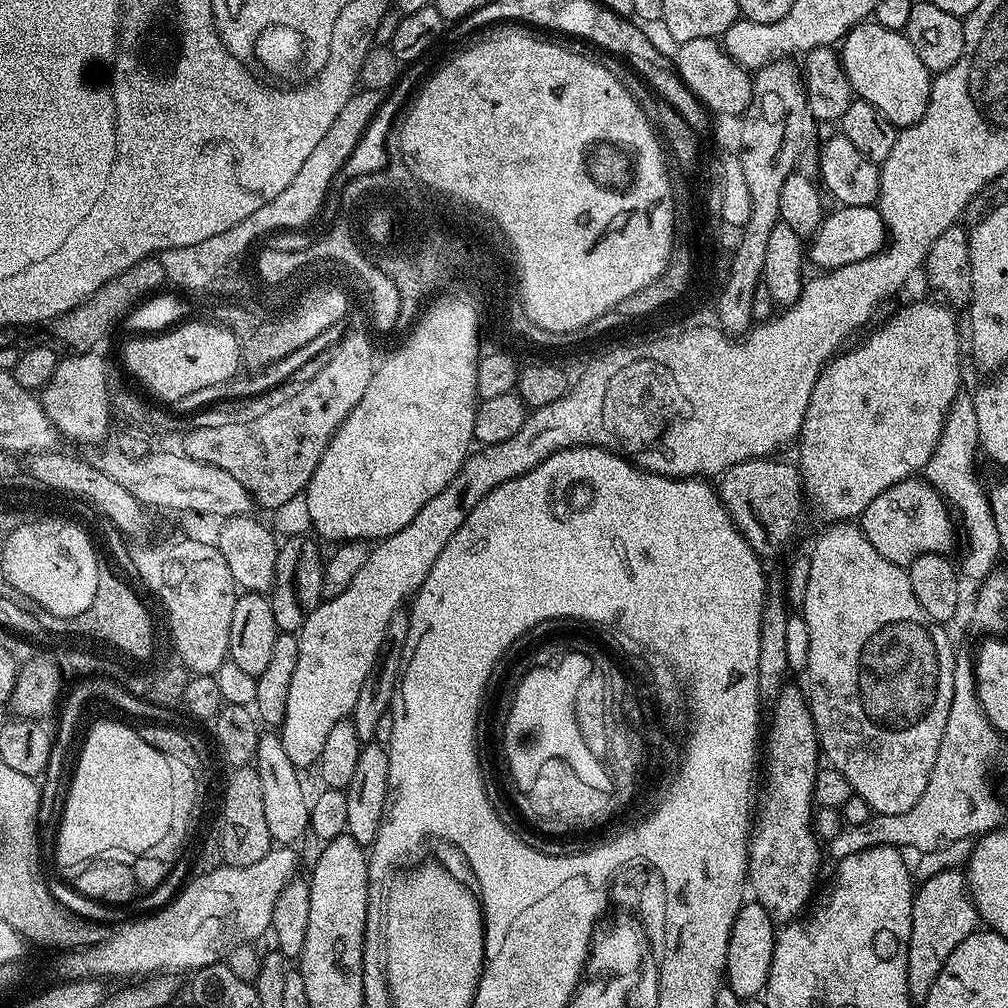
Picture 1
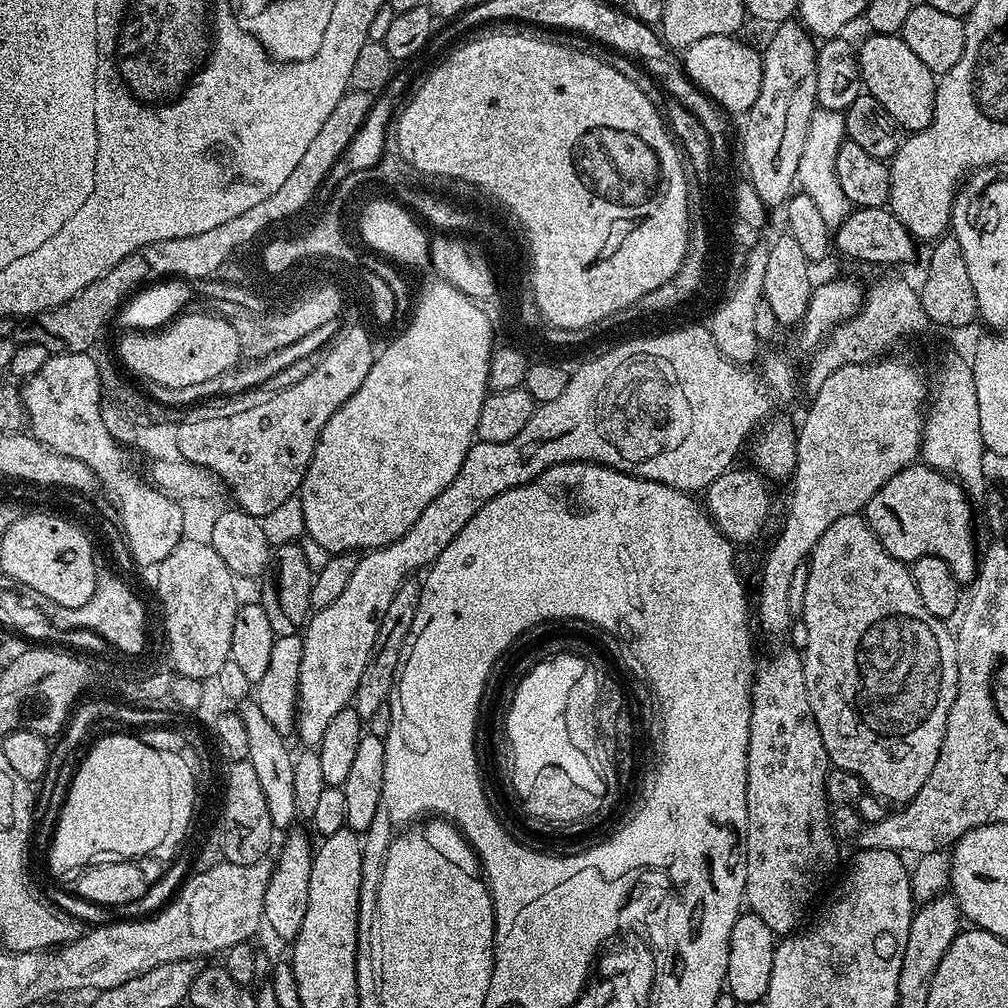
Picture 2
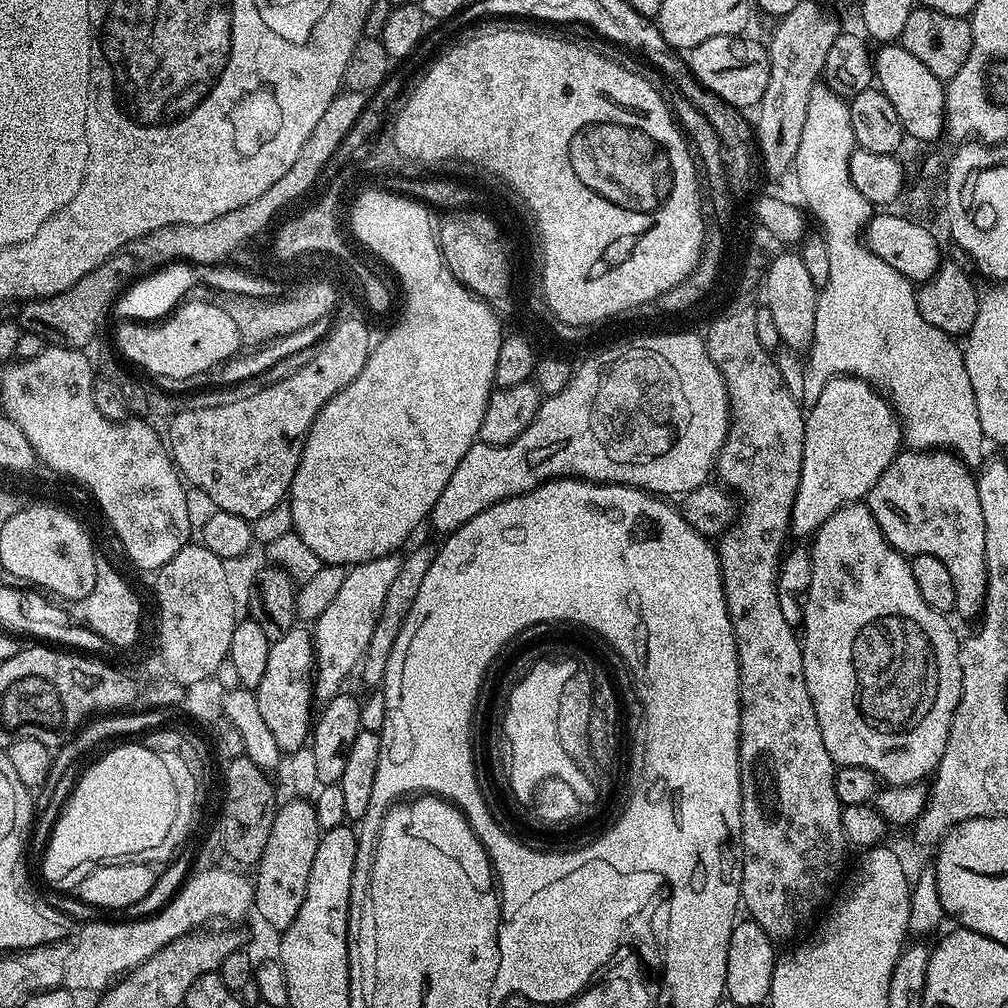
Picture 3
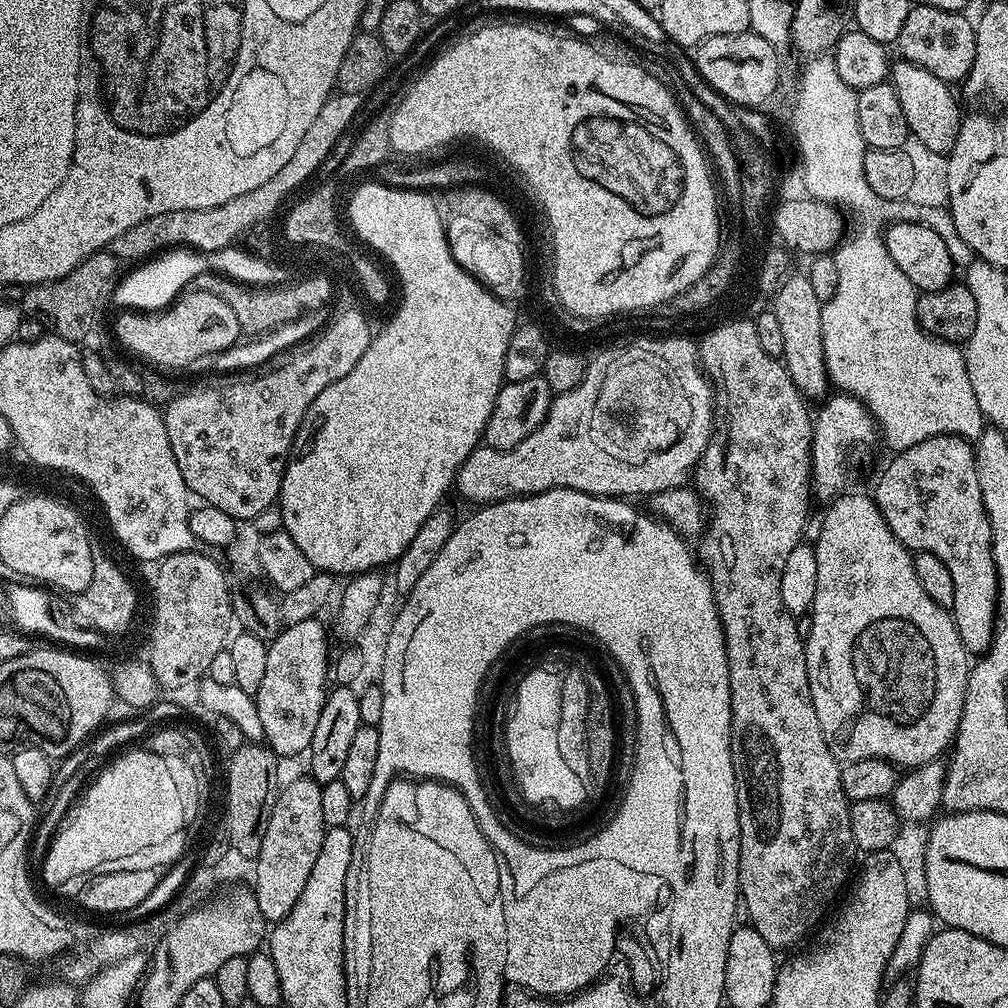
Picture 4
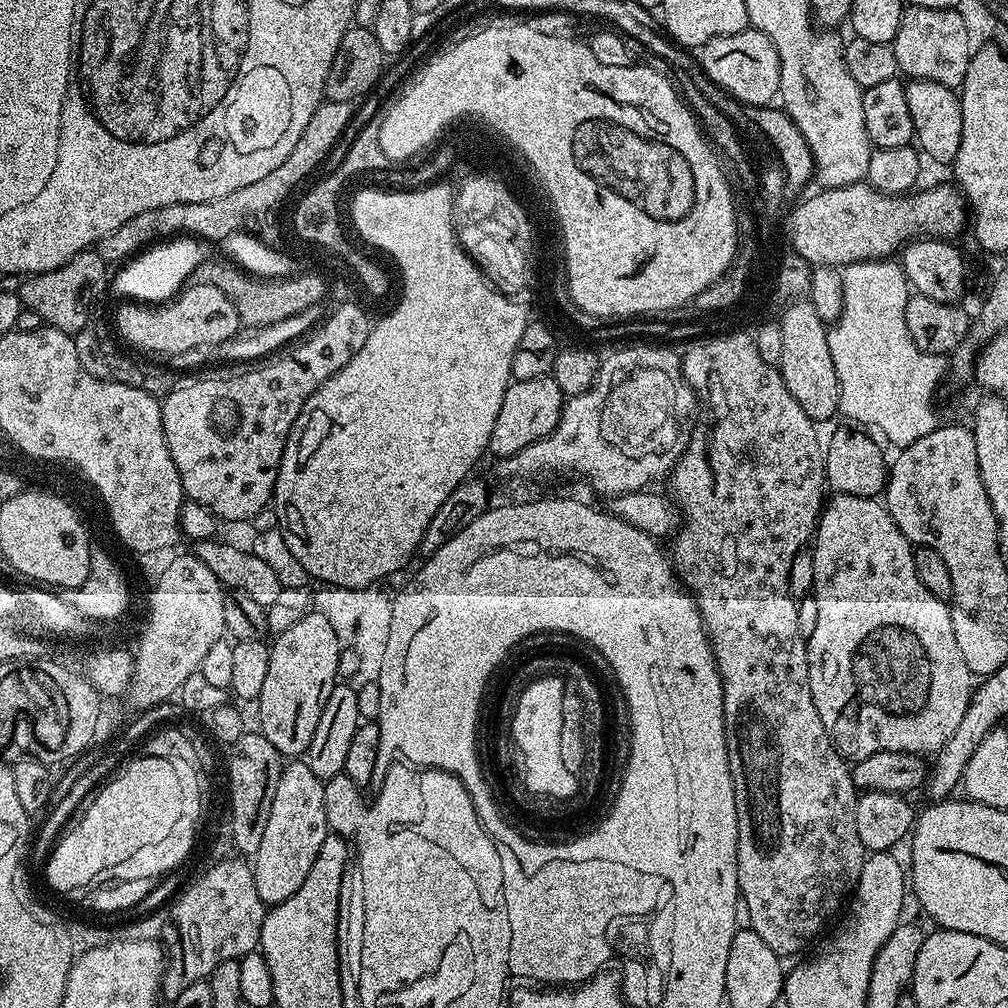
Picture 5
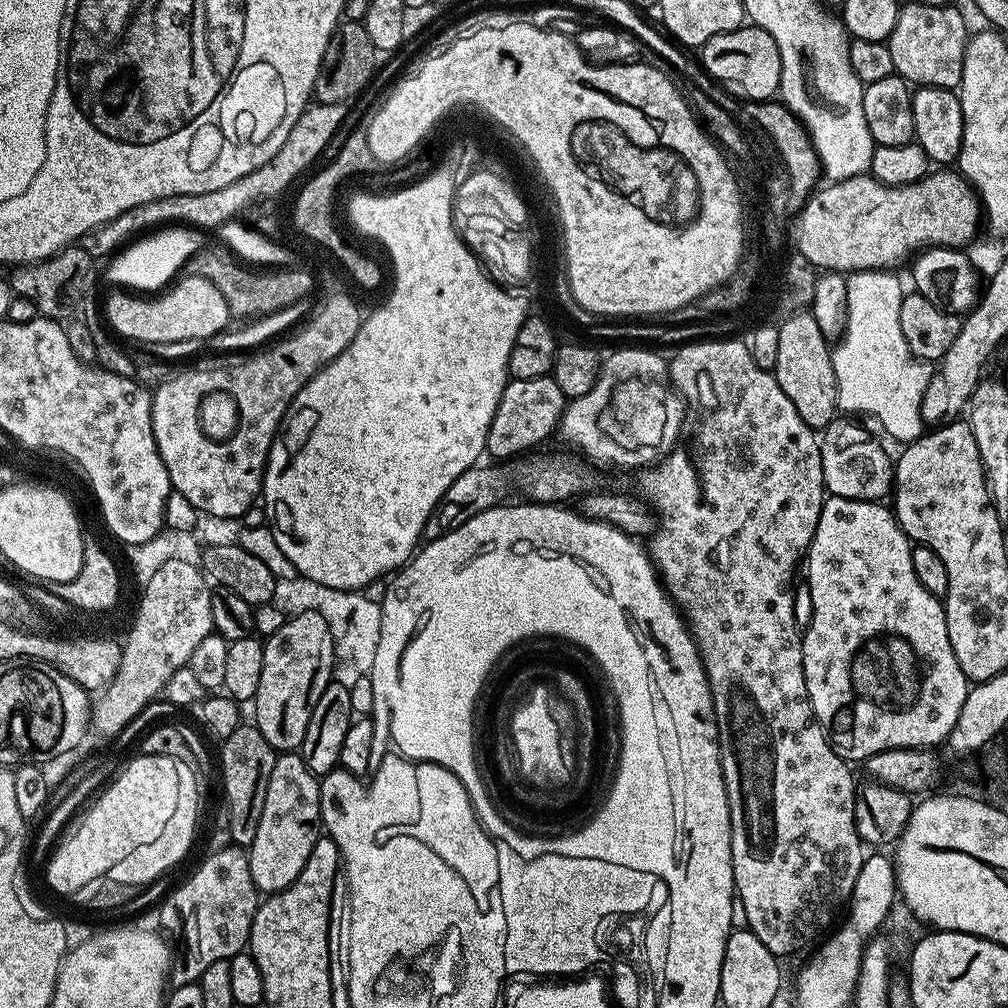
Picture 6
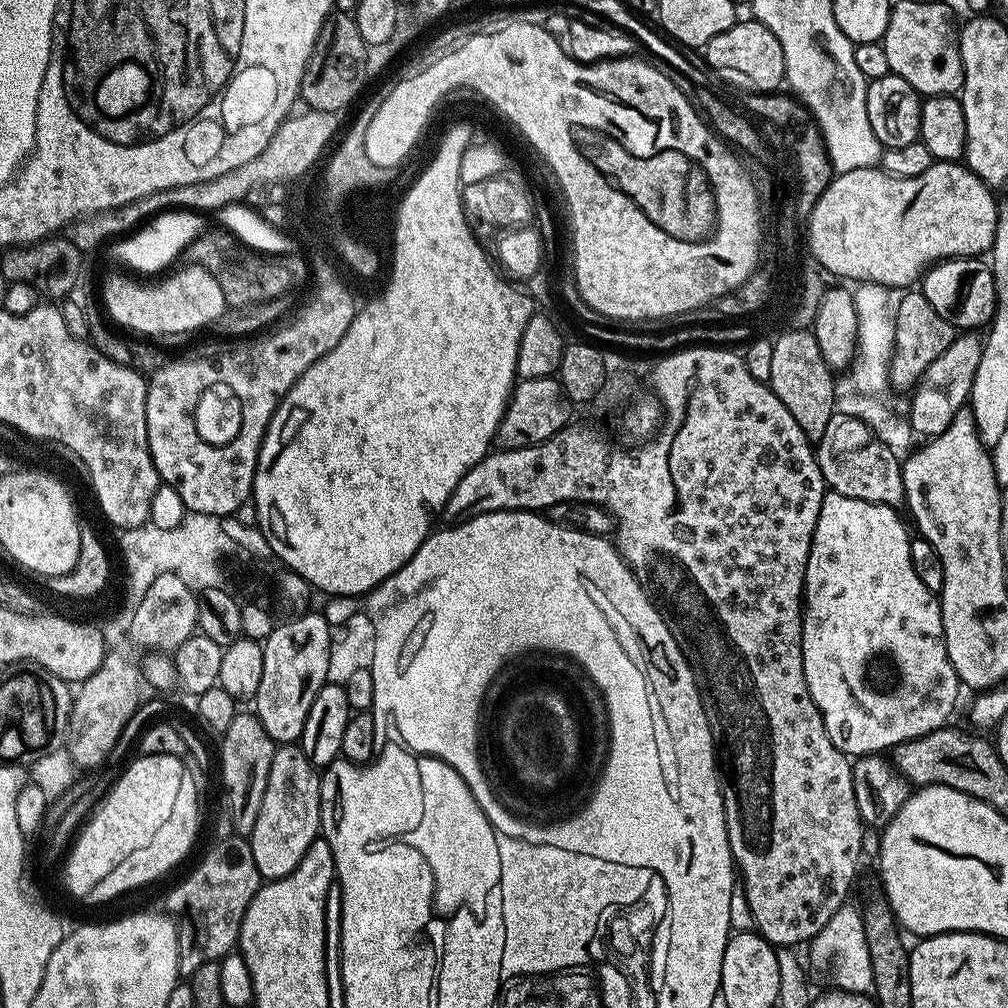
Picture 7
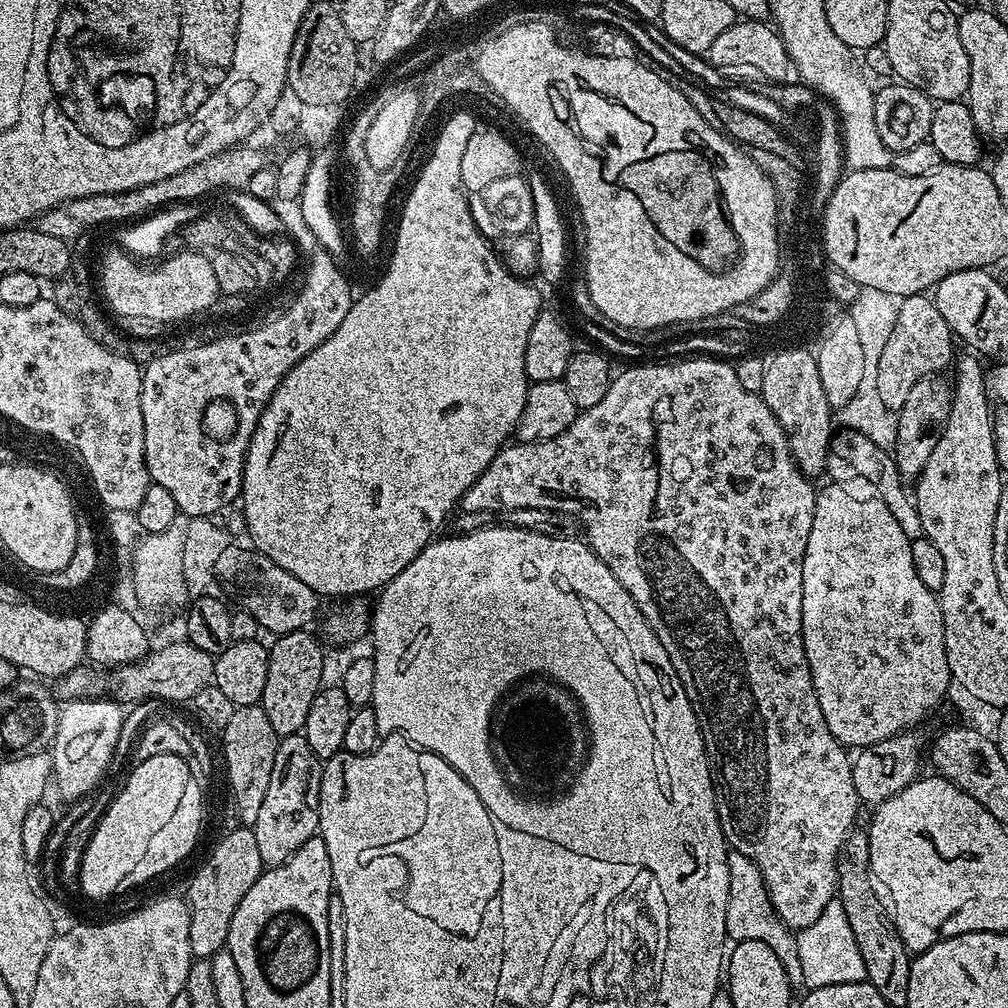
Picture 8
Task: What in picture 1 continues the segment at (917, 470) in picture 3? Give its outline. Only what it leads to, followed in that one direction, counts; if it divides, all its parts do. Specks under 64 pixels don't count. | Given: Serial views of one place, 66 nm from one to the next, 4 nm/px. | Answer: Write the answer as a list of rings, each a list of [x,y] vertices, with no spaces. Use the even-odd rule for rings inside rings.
[[[923,478],[903,480],[882,490],[882,494],[878,494],[878,498],[874,498],[874,502],[870,502],[870,506],[866,506],[866,510],[858,517],[858,523],[866,534],[866,538],[870,538],[870,546],[874,546],[874,550],[878,550],[878,554],[882,554],[882,558],[901,566],[912,564],[914,558],[918,558],[922,554],[951,553],[952,543],[955,540],[957,543],[958,540],[958,528],[954,523],[954,516],[950,511],[948,501]]]

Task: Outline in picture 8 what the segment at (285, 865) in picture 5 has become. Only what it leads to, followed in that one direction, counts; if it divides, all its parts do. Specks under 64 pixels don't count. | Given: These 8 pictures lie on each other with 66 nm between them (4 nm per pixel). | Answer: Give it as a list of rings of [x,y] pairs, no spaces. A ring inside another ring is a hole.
[[[302,734],[285,736],[276,745],[274,770],[270,770],[270,786],[258,809],[258,822],[251,825],[265,866],[284,864],[320,826],[320,773],[322,761],[310,750],[310,742]]]

